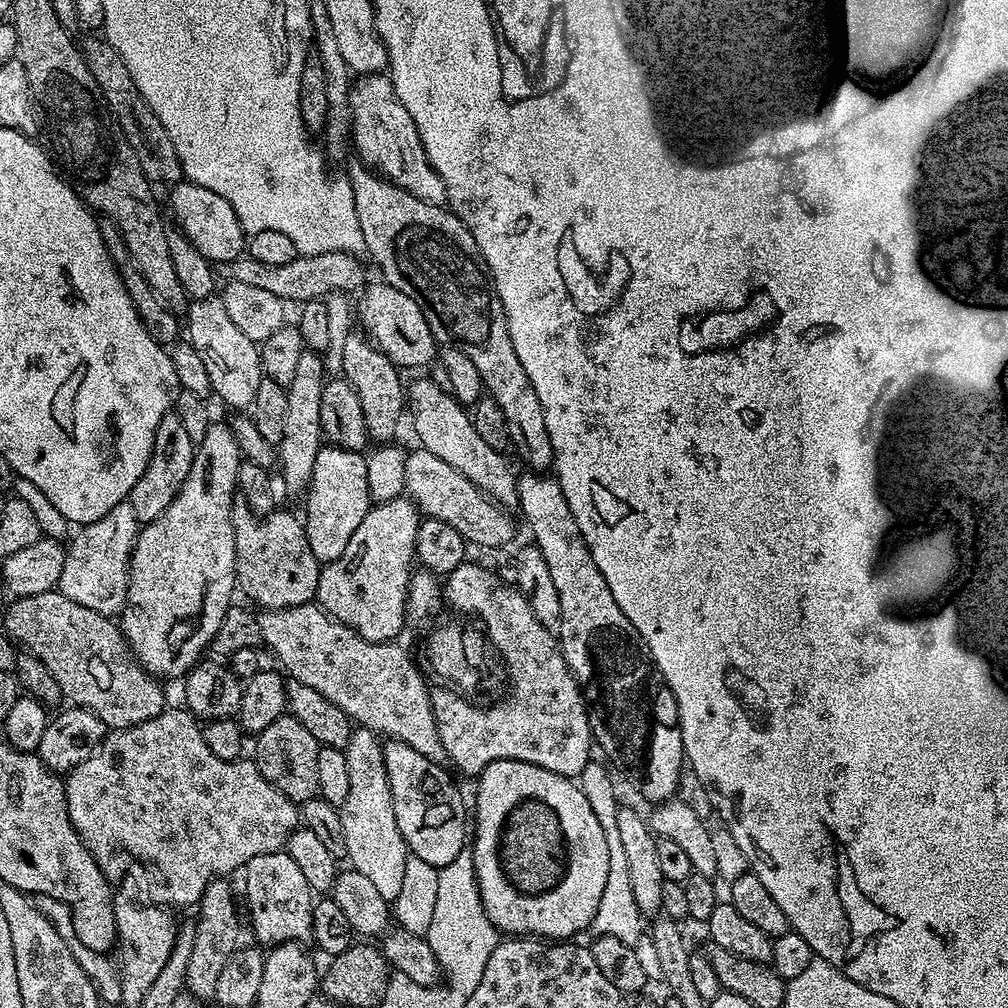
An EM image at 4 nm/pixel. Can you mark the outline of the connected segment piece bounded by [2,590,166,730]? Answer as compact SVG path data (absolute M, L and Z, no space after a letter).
M59 590L46 594L30 594L18 596L13 604L4 612L3 631L7 632L23 651L34 654L46 665L46 670L54 674L54 682L58 682L61 697L69 705L90 710L109 730L133 728L159 712L165 711L164 688L159 679L149 676L148 672L136 661L132 649L124 638L115 619L98 614L94 610L86 610L86 606L78 606L78 602L70 602Z

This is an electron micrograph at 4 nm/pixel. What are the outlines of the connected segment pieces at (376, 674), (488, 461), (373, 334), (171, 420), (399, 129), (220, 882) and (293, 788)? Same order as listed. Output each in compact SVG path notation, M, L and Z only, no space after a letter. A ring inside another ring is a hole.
M311 602L296 605L293 608L261 611L258 616L261 641L280 659L279 667L291 679L302 682L312 689L318 690L334 706L338 706L348 715L348 719L361 728L369 728L384 738L395 738L406 742L418 754L426 754L426 758L437 762L445 759L442 738L438 738L438 726L434 722L432 699L429 685L424 685L418 669L412 660L399 648L399 643L370 642L358 636L353 628L328 615L319 604Z
M416 380L406 388L406 412L412 415L412 428L416 431L419 447L438 454L442 462L454 466L458 474L466 474L490 499L501 506L512 506L517 503L517 473L512 473L505 453L494 446L486 446L482 434L474 430L469 409L461 404L451 391L439 388L432 380Z
M387 282L379 283L369 283L358 296L358 324L364 335L401 370L424 368L431 360L433 363L438 356L438 345L418 302L414 302L410 294L402 294L402 290L390 286Z
M175 411L167 412L158 422L158 430L154 434L154 452L150 454L150 462L142 478L138 478L134 490L130 490L126 501L130 506L134 506L134 514L141 525L157 520L166 510L166 506L174 502L182 482L186 482L190 474L190 466L195 453L194 443L189 434L186 434L186 429L176 417Z
M384 74L360 76L353 83L348 100L352 104L350 144L360 155L357 157L373 172L404 188L406 194L414 194L414 198L422 198L422 202L430 202L430 206L445 207L446 182L430 166L422 138L418 138L418 126L414 126L410 110L402 106L402 98L398 98L391 79Z
M224 878L212 880L206 886L198 905L200 920L195 921L194 946L190 950L190 966L186 966L184 986L187 995L204 1002L215 997L222 966L226 966L226 958L230 958L230 954L234 954L241 943L240 916L236 913L236 900L232 897L232 888L228 883Z
M291 714L279 716L266 730L262 730L259 736L255 737L256 756L254 755L257 770L286 798L293 802L311 800L318 793L318 750L321 745L306 730L302 722L295 720Z

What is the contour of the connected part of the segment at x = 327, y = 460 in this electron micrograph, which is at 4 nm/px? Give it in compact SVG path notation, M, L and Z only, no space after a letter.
M335 446L321 447L318 458L314 458L314 474L306 489L308 505L303 512L306 538L310 549L321 565L328 564L346 550L350 542L350 534L358 530L358 522L366 518L370 501L366 486L366 462L358 452Z

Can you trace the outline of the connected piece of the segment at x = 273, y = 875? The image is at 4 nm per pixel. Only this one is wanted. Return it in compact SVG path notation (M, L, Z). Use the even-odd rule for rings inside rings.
M287 851L271 852L270 854L258 854L243 869L244 892L248 895L248 912L252 915L252 932L256 935L255 943L260 946L275 946L289 942L304 942L312 934L312 905L314 893L302 870L290 858Z

